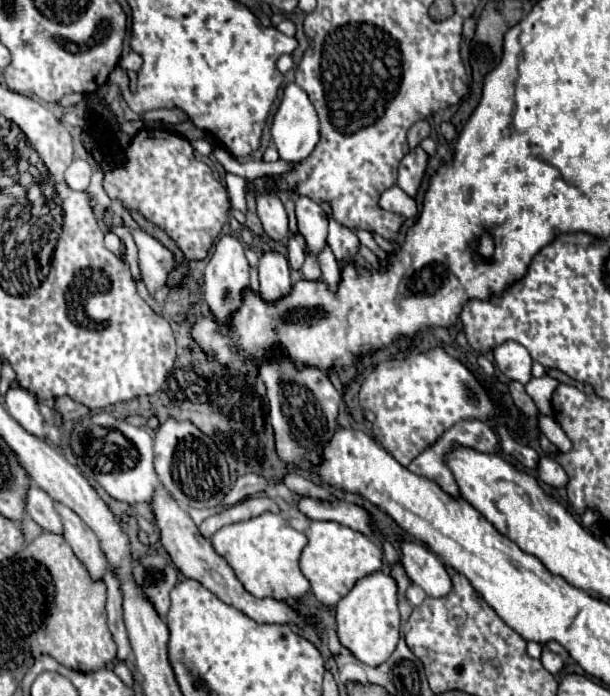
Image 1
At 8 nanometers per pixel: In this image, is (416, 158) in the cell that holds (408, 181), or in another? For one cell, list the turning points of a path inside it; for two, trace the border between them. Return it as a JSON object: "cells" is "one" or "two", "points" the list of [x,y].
{"cells":"one","points":[[418,172]]}

